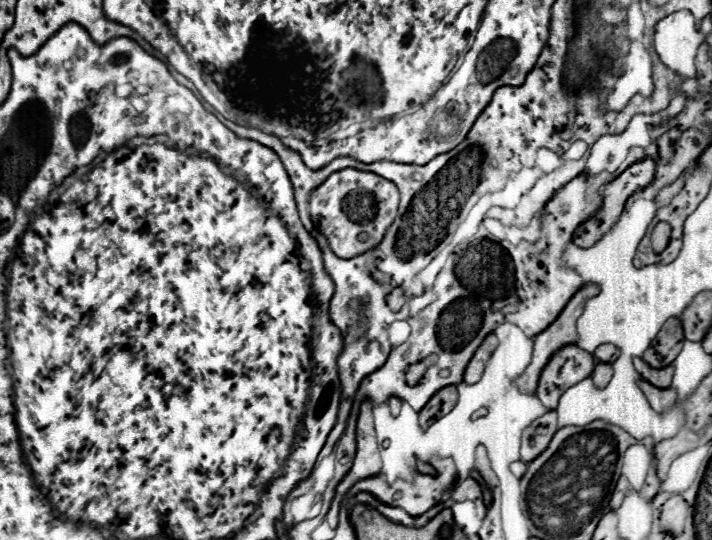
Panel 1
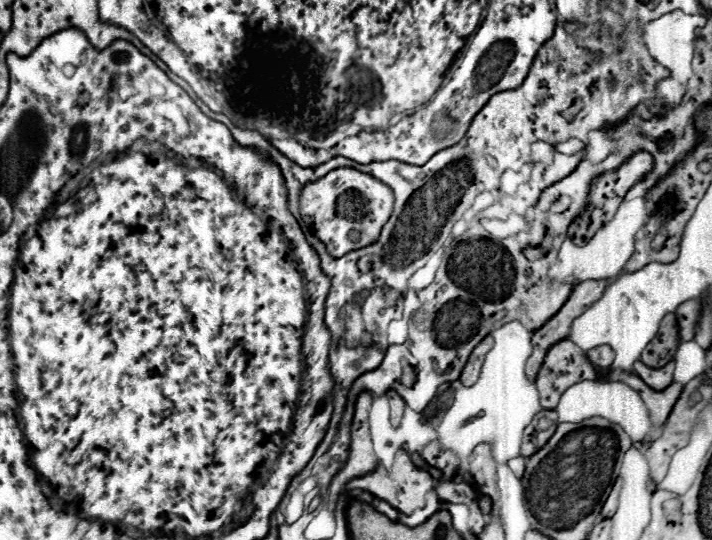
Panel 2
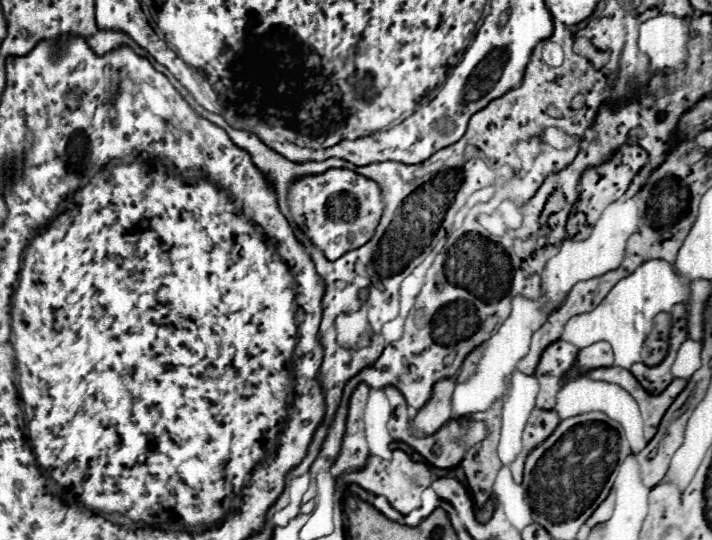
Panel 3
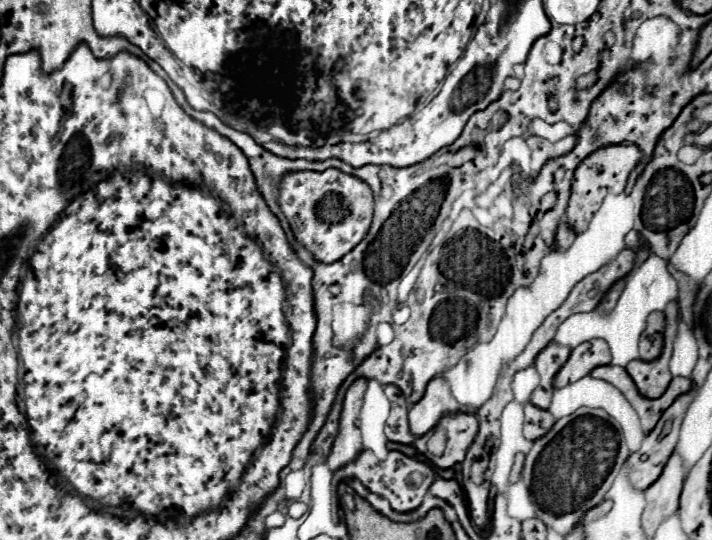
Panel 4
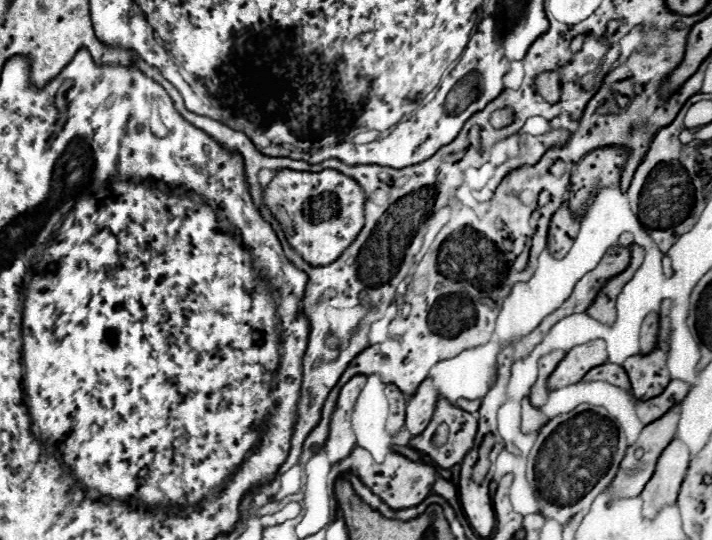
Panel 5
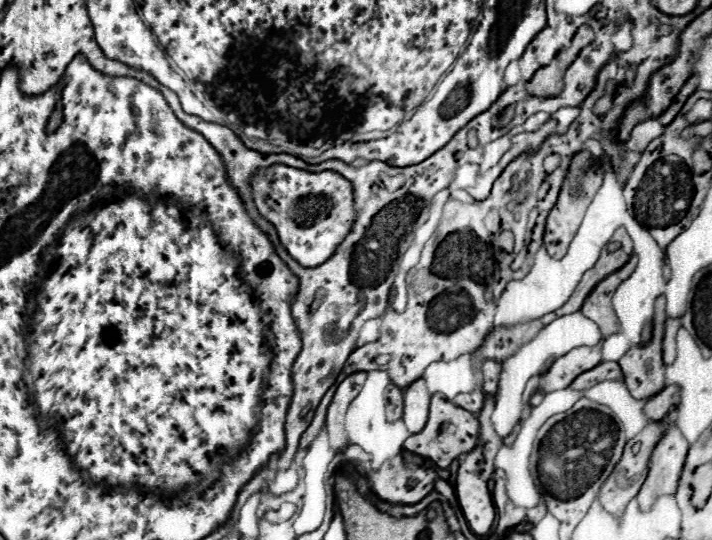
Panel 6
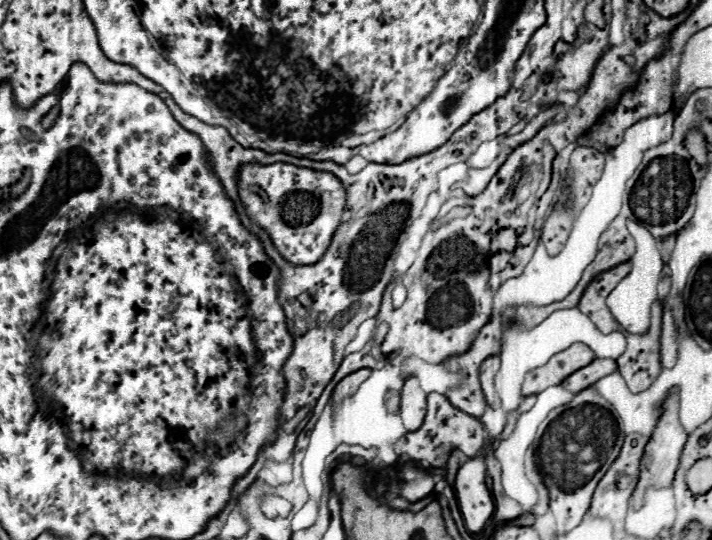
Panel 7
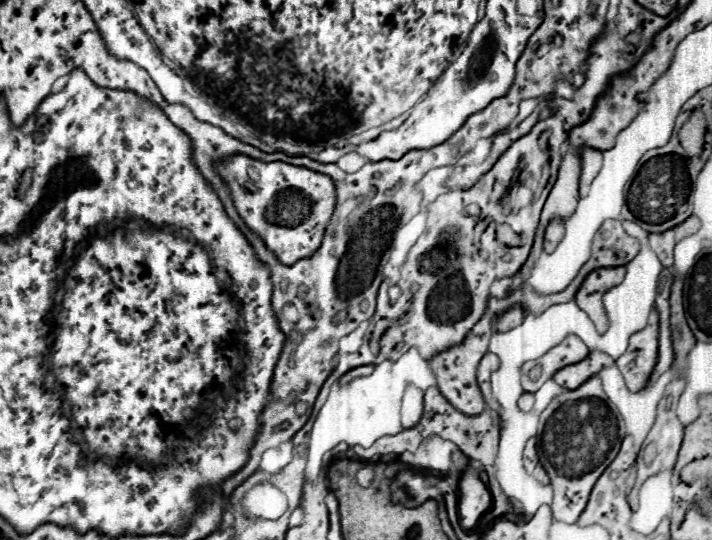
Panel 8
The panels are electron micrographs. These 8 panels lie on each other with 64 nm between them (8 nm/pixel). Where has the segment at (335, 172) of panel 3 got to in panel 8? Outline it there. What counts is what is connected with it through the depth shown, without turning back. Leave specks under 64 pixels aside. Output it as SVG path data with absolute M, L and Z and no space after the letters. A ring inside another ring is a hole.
M246 156L228 158L226 162L218 164L216 170L230 186L238 214L256 234L264 238L268 250L272 250L282 264L312 258L322 244L326 226L338 204L336 186L330 176L286 162L260 162Z

